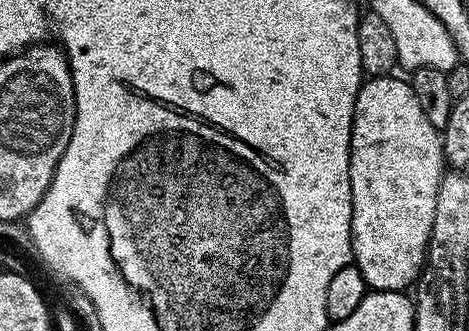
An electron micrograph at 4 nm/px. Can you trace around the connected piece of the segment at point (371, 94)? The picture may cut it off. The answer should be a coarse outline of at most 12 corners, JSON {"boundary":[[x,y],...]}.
{"boundary":[[366,79],[349,147],[352,263],[405,292],[447,161],[412,83]]}

